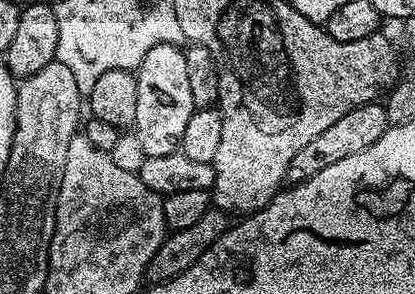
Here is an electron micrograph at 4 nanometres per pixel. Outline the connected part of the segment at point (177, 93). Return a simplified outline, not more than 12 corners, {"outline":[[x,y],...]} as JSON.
{"outline":[[178,45],[137,72],[134,135],[145,157],[179,149],[193,94]]}

